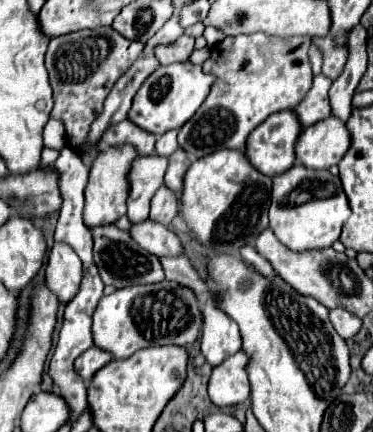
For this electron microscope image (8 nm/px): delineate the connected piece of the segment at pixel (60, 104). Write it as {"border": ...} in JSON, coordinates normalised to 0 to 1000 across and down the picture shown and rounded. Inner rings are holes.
{"border":[[[298,60],[206,69],[190,79],[153,83],[131,97],[121,125],[121,153],[142,204],[142,255],[137,273],[164,273],[180,296],[180,329],[196,347],[228,352],[228,319],[244,282],[276,250],[282,222],[298,213],[314,181],[378,130],[383,102],[357,97],[314,79]]]}

